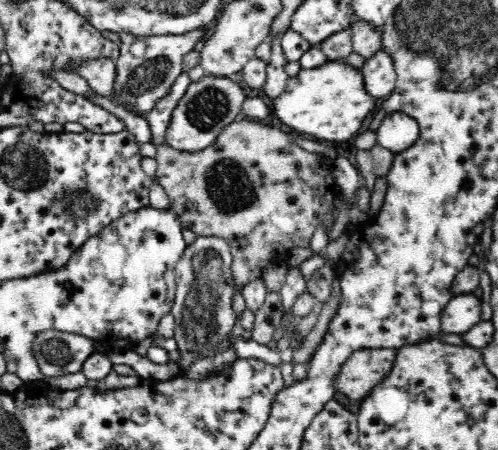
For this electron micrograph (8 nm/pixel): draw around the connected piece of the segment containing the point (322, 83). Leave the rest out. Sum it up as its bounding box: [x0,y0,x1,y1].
[271,59,378,144]

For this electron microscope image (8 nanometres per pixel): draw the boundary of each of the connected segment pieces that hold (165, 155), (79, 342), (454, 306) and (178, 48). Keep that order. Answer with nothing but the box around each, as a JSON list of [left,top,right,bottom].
[[155,119,340,320],[31,329,94,377],[441,293,481,334],[106,25,211,116]]

